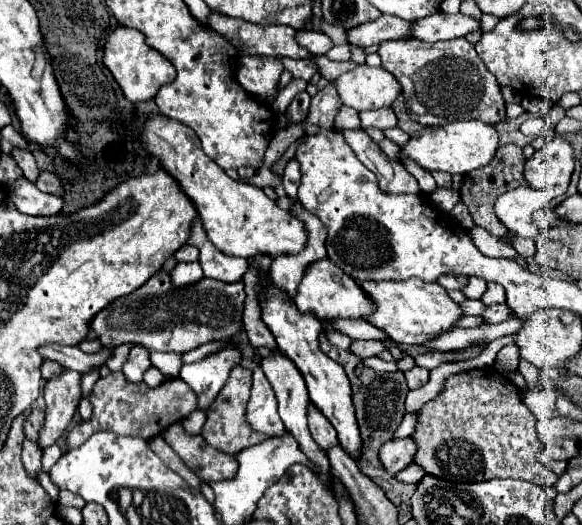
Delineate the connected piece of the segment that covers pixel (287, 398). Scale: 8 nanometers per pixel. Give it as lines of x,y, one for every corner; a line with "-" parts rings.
275,352
271,354
271,358
263,358
261,362
261,368
269,380
269,384
273,386
275,390
275,396
277,396
277,412
279,412
279,418
283,420
285,428
295,434
303,454
313,462
313,466
323,472
323,474
329,474
329,466
327,466
327,456
325,454
319,454
319,446
315,446
315,440
311,438
311,432
307,430
307,408
309,408
309,394
307,394
307,384
305,384
305,378
301,376
301,372
295,368
295,364
283,356
281,352

